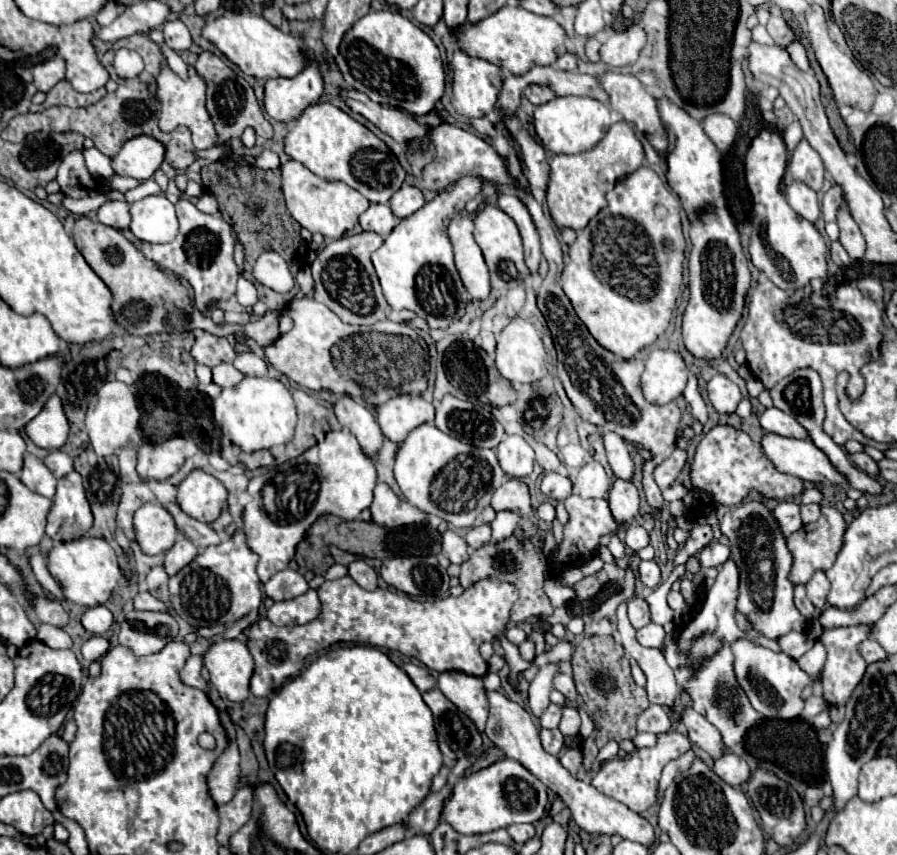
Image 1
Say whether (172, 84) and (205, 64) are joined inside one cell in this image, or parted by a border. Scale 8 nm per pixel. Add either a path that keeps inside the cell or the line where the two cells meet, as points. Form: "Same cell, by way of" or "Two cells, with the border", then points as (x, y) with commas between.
Two cells, with the border (191, 64), (194, 66), (196, 73), (205, 81), (206, 84), (205, 104), (210, 119), (212, 120), (213, 128), (215, 129), (217, 135), (215, 147)

